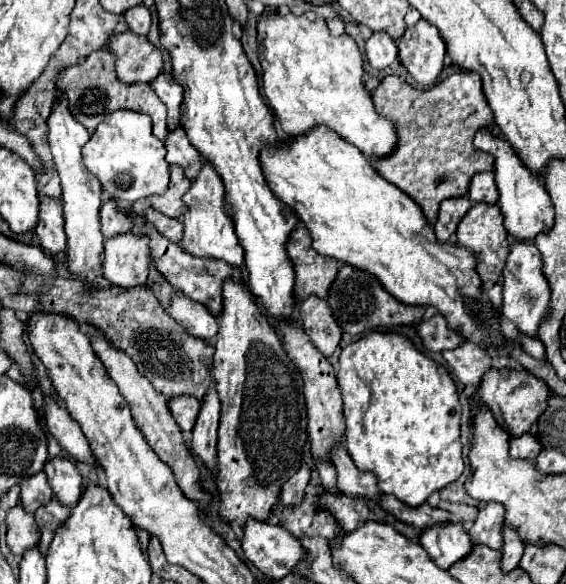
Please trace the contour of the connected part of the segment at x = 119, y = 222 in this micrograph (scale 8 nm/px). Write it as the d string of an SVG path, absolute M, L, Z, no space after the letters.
M114 199L104 201L104 205L100 209L100 223L102 223L102 233L106 239L112 235L130 231L130 217L126 213L118 211Z

